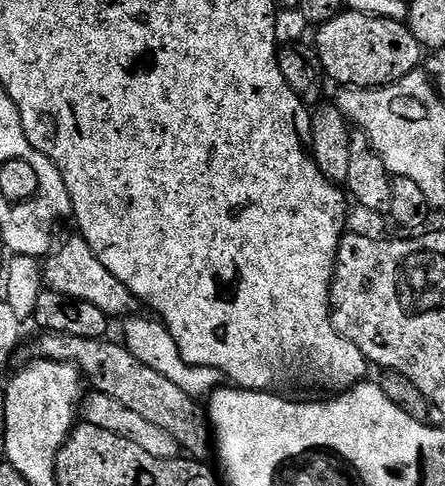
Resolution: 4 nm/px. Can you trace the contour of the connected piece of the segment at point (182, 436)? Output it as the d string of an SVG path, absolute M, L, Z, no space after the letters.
M58 331L45 333L37 343L37 355L42 359L59 361L60 363L76 363L86 380L93 382L98 391L107 393L107 397L115 397L127 409L141 414L146 421L159 425L159 429L171 433L175 441L179 441L186 456L198 461L212 460L215 447L211 442L211 424L206 408L198 400L191 398L179 385L167 381L155 369L147 369L143 361L139 361L120 342L109 343L108 338L88 339L64 335Z

